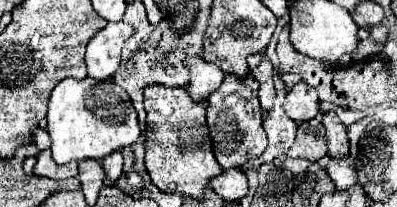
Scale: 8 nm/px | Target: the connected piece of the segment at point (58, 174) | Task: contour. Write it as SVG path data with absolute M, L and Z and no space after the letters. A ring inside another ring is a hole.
M42 150L38 154L38 162L34 166L34 174L36 176L46 176L46 178L52 178L52 180L66 180L66 178L72 178L76 176L76 162L70 162L70 164L64 164L64 166L58 166L54 160L52 160L52 154L50 150Z

